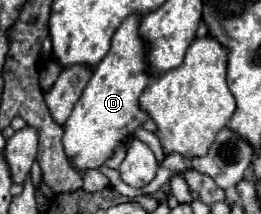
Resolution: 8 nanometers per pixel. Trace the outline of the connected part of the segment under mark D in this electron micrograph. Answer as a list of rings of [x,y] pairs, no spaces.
[[[128,16],[122,26],[112,36],[112,46],[104,60],[94,68],[90,82],[86,84],[78,104],[74,106],[70,118],[64,124],[62,146],[70,166],[82,176],[86,170],[100,168],[120,142],[148,118],[146,112],[138,108],[138,98],[152,80],[146,70],[146,46],[138,36],[140,16]]]

